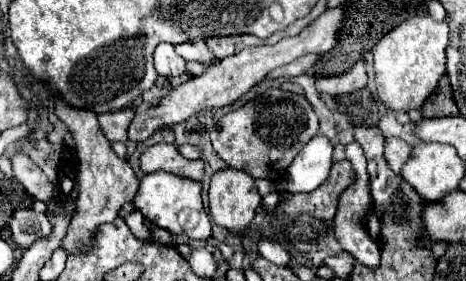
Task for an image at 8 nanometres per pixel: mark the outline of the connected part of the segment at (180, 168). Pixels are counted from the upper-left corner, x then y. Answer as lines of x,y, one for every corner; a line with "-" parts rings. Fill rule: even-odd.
154,144
146,148
140,156
140,170
144,174
152,174
156,170
164,170
182,178
190,178
200,182
204,176
204,162
202,160
188,160
184,158
174,144

